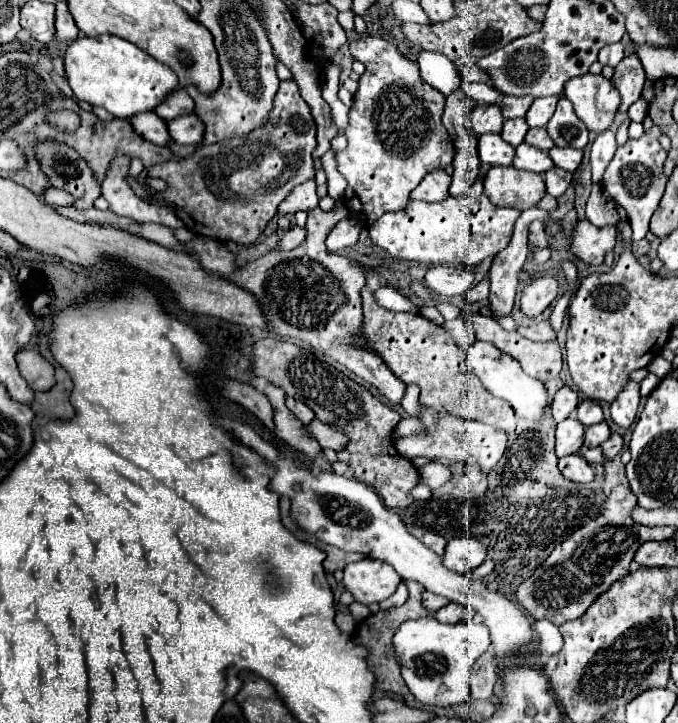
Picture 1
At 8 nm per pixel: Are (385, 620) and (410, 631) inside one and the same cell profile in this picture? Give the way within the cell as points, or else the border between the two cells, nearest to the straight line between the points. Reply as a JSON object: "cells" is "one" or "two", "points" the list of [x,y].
{"cells":"two","points":[[404,674],[395,654],[394,635],[398,627],[407,620],[426,618],[432,615]]}

